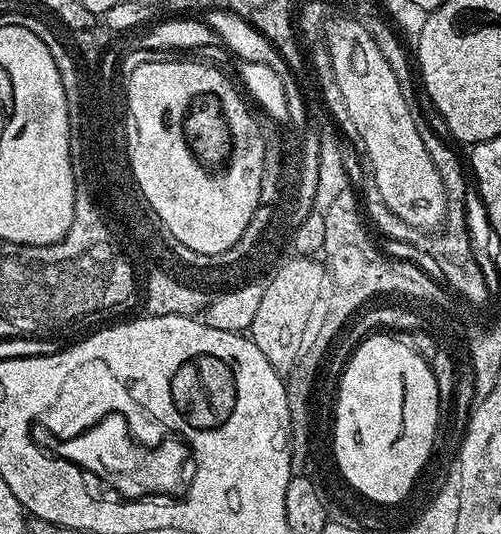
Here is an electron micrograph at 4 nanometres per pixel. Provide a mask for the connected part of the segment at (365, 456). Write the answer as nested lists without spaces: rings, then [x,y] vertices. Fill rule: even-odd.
[[[398,339],[373,340],[357,354],[355,362],[348,368],[347,378],[341,383],[341,404],[339,404],[339,461],[347,468],[347,478],[355,481],[356,487],[362,487],[371,493],[371,497],[393,499],[403,491],[405,483],[416,486],[419,472],[428,468],[435,447],[435,436],[439,427],[439,392],[431,366],[413,347],[405,347]]]

